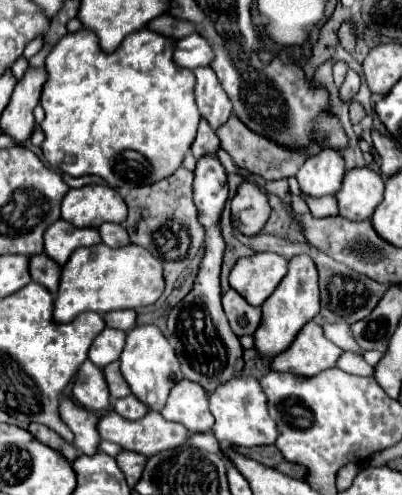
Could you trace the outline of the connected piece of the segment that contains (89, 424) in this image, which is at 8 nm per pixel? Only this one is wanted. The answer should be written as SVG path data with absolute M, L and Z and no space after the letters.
M63 398L59 404L61 420L69 426L69 430L75 434L75 448L83 454L95 454L99 444L99 432L97 432L97 414L85 410L83 406L77 406L73 400Z

